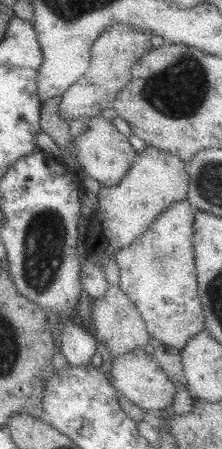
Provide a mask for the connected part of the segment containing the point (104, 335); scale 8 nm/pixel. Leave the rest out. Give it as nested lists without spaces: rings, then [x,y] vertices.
[[[108,285],[103,296],[91,300],[91,306],[90,317],[93,320],[96,336],[113,358],[133,349],[144,348],[149,341],[150,335],[142,317],[118,285]]]

